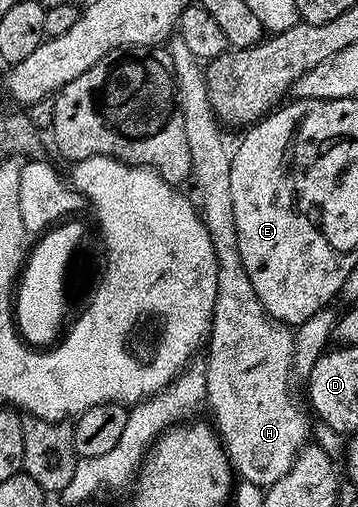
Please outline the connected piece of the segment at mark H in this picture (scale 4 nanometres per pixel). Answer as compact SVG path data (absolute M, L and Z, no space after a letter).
M173 36L168 39L167 49L171 60L173 61L173 71L177 77L177 98L179 99L179 109L183 112L183 129L187 131L187 152L191 152L191 164L193 165L192 181L197 181L197 194L201 197L199 201L199 213L204 221L205 227L209 230L209 235L213 241L215 248L215 256L217 257L217 300L213 309L213 324L209 327L209 336L207 339L207 347L209 346L209 354L205 358L205 375L207 376L207 384L205 385L205 396L207 406L213 409L212 421L215 423L215 429L220 437L222 444L225 446L225 453L229 456L229 463L238 475L241 474L253 486L261 486L260 488L268 488L271 484L275 484L275 480L279 480L293 466L294 460L298 454L305 449L309 438L309 418L310 415L304 414L301 411L299 403L293 399L293 390L289 387L289 380L294 377L292 368L293 340L294 331L286 326L283 322L276 322L268 312L263 308L263 304L255 296L255 290L251 288L251 280L249 274L243 268L243 260L239 252L239 240L237 239L237 229L235 228L235 212L231 208L231 150L230 147L225 147L225 138L221 135L219 120L213 112L213 105L209 100L209 89L204 82L204 71L202 63L195 57L191 56L191 52L187 49L187 44L183 44L180 36Z

